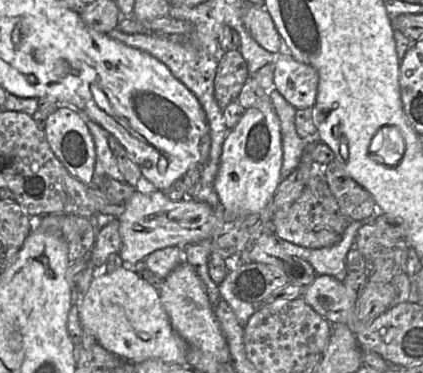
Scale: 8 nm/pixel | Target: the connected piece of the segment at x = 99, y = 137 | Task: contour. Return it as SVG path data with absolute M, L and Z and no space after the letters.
M84 117L84 121L92 135L96 151L95 170L91 184L97 185L97 178L104 177L109 177L119 182L125 182L124 176L118 168L116 158L108 145L109 133L86 117Z

